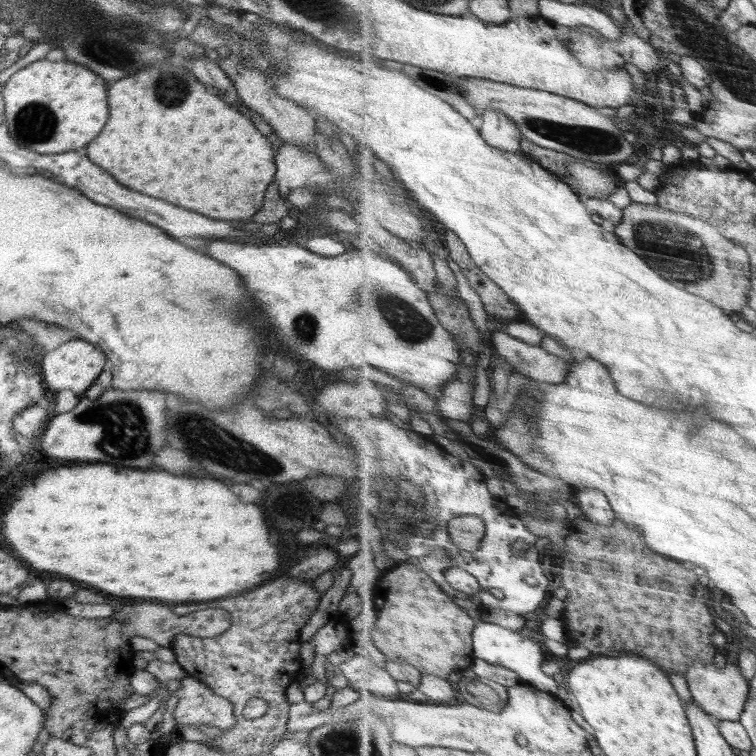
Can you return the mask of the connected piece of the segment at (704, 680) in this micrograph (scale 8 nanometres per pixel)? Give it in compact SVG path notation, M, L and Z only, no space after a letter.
M695 662L690 667L686 679L693 699L701 704L706 712L716 716L721 721L741 720L751 695L751 681L745 677L739 665L726 662L726 666L720 669L716 668L714 663L708 665L703 662Z

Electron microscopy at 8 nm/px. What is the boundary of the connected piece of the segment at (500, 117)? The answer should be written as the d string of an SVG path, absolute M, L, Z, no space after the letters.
M491 110L482 116L484 124L481 132L490 144L508 152L518 152L522 148L522 129L515 120L505 112Z

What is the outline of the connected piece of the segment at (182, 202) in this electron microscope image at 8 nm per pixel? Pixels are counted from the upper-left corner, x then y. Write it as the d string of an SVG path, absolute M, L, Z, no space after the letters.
M175 57L114 82L108 88L108 104L110 120L96 140L88 144L88 158L112 174L122 186L216 220L246 220L262 208L264 192L276 172L270 142L246 116L224 104L218 96L208 94L193 72L188 72Z

